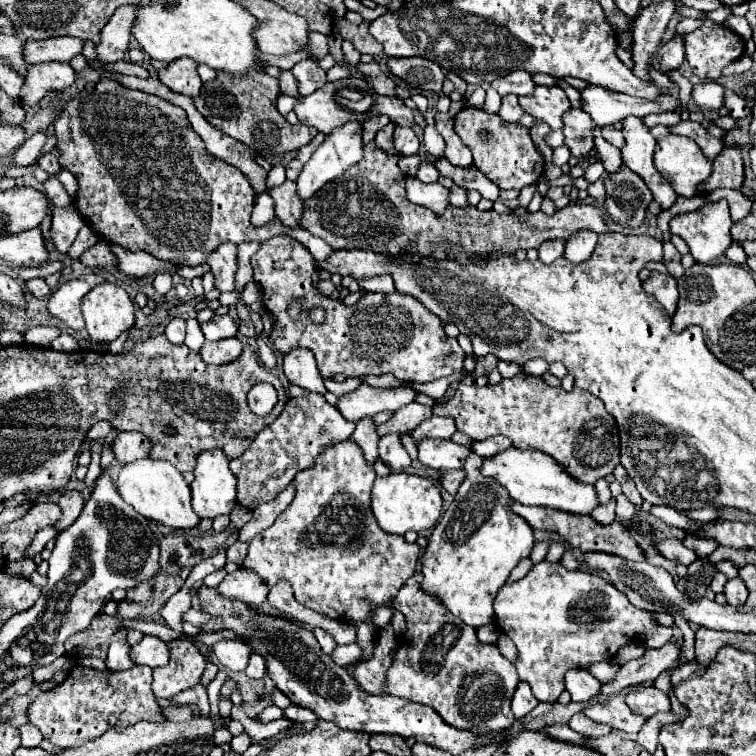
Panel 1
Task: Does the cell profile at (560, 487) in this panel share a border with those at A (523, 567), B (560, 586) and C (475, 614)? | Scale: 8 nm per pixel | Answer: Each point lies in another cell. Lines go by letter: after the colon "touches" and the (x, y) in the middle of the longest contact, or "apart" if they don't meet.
A: apart
B: apart
C: touches (495, 479)

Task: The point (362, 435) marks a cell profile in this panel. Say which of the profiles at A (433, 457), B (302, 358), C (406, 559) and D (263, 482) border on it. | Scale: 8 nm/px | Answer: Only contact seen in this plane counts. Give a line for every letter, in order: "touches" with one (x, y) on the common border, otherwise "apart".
A: apart
B: apart
C: touches (362, 450)
D: touches (353, 431)

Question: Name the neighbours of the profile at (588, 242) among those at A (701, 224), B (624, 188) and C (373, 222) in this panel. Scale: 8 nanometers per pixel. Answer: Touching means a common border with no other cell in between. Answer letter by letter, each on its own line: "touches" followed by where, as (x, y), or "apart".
A: apart
B: apart
C: touches (583, 230)

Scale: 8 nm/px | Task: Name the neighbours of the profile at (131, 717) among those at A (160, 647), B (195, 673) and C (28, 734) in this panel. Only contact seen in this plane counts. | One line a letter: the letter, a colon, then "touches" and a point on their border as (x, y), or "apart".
A: touches (144, 665)
B: touches (151, 684)
C: touches (38, 728)

